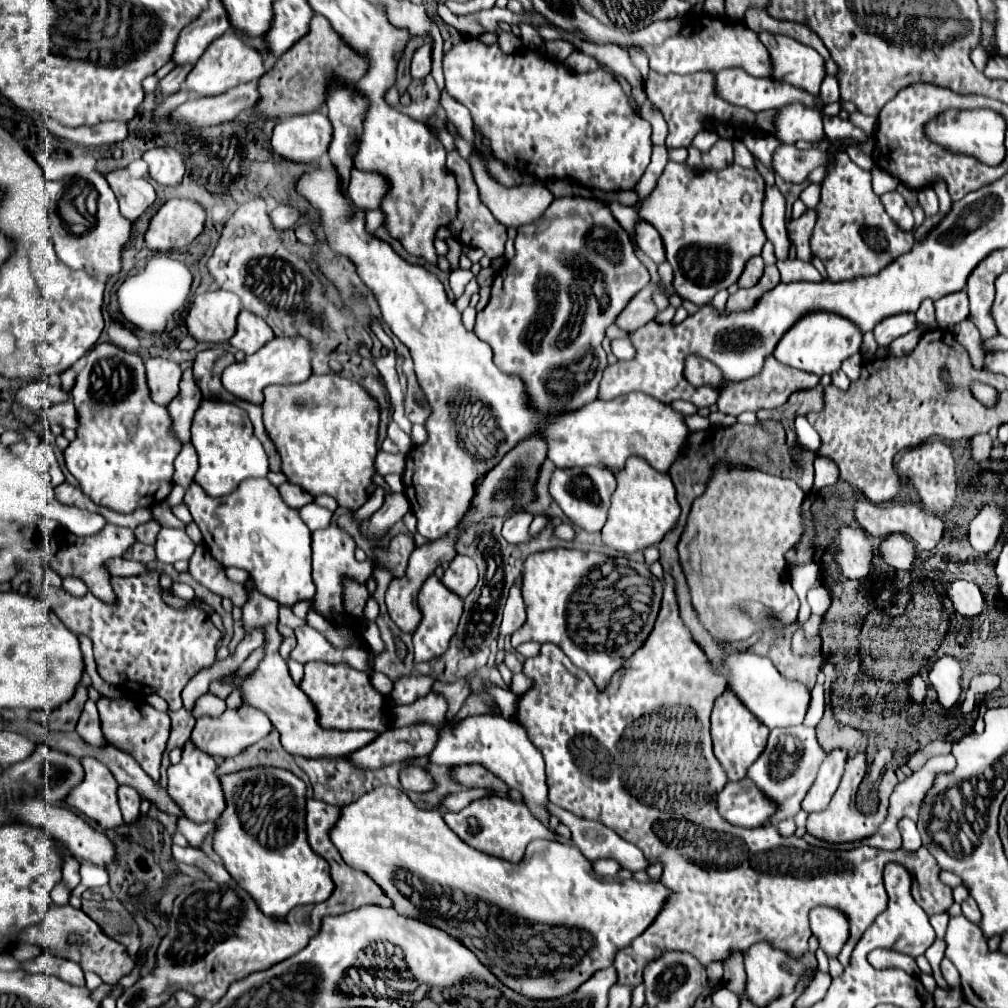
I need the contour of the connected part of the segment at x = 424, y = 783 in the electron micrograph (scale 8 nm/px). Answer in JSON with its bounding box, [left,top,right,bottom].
[400,767,434,791]

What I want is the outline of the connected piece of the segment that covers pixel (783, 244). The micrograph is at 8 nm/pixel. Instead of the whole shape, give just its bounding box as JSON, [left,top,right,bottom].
[762,187,790,259]

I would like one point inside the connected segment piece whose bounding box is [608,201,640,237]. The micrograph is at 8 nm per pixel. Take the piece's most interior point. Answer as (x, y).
(627, 216)

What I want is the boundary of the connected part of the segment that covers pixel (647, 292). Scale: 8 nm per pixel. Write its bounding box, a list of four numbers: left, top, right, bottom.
[616,285,658,331]

